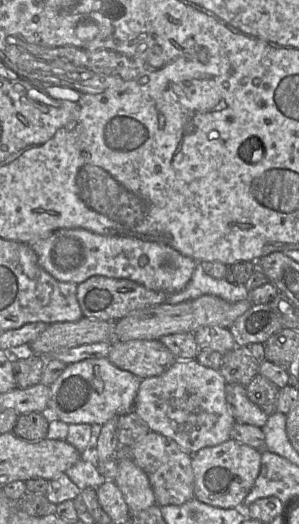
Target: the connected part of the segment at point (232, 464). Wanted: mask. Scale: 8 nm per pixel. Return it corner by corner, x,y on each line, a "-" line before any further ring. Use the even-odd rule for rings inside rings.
232,438
222,444
205,447
192,455
194,497
212,506
235,508
243,504
261,468
261,450

